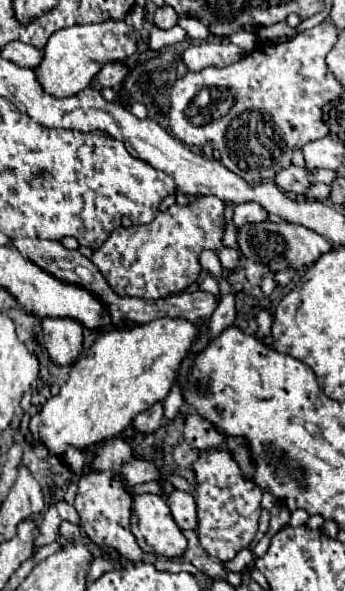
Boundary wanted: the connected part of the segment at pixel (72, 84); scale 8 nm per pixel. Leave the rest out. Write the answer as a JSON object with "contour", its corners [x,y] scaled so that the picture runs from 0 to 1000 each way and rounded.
{"contour":[[[357,34],[223,41],[188,51],[165,51],[165,58],[142,64],[142,71],[125,81],[125,105],[101,115],[101,122],[130,156],[165,166],[188,166],[252,149],[310,105],[362,102],[397,91],[403,78],[409,78],[409,58],[386,44],[362,41]]]}

